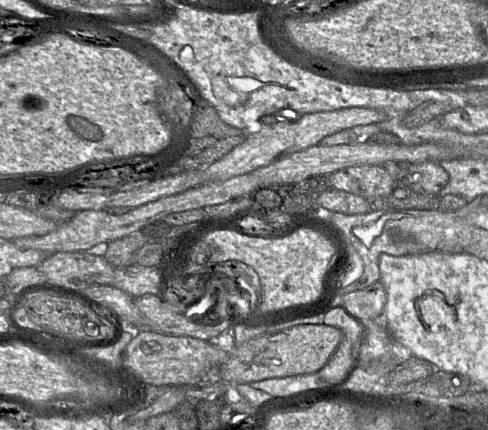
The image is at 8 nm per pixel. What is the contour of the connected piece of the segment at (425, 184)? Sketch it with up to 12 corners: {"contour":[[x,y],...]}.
{"contour":[[438,162],[412,164],[402,183],[438,194],[449,175]]}

